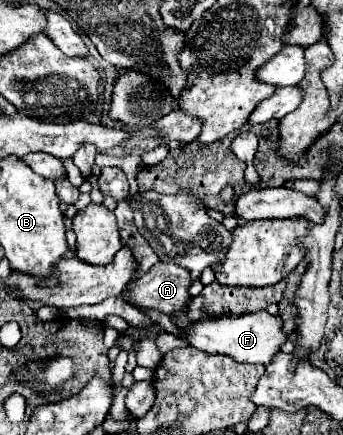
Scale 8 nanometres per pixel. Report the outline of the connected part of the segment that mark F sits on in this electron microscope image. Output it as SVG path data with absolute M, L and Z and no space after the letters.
M186 309L174 313L174 319L180 329L184 329L186 341L206 353L218 353L218 355L228 355L240 363L272 363L272 359L280 353L280 347L286 343L288 333L282 329L282 319L278 315L270 315L268 311L258 311L250 315L240 315L240 317L204 317L196 323L190 323L186 319Z

